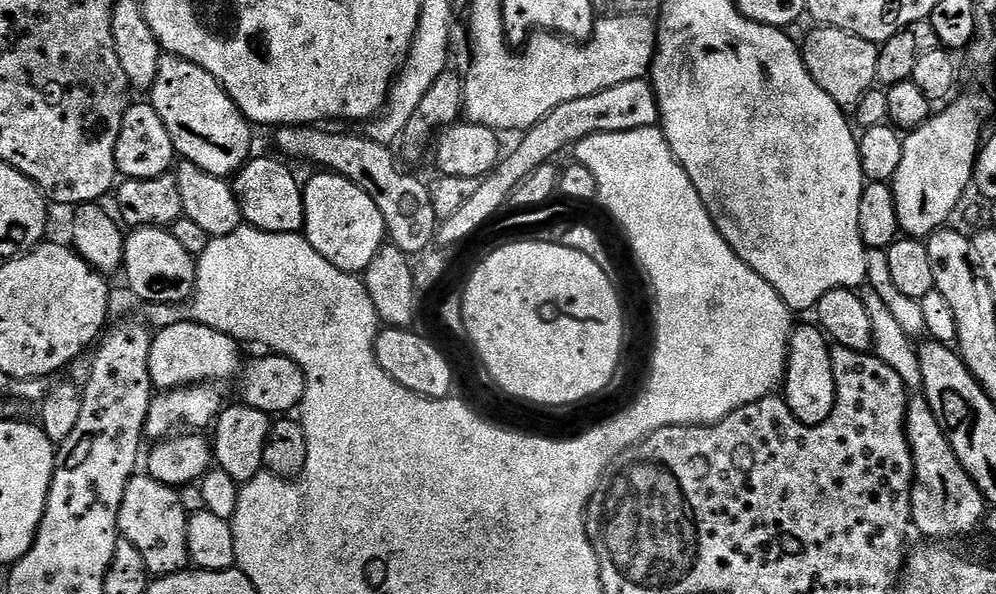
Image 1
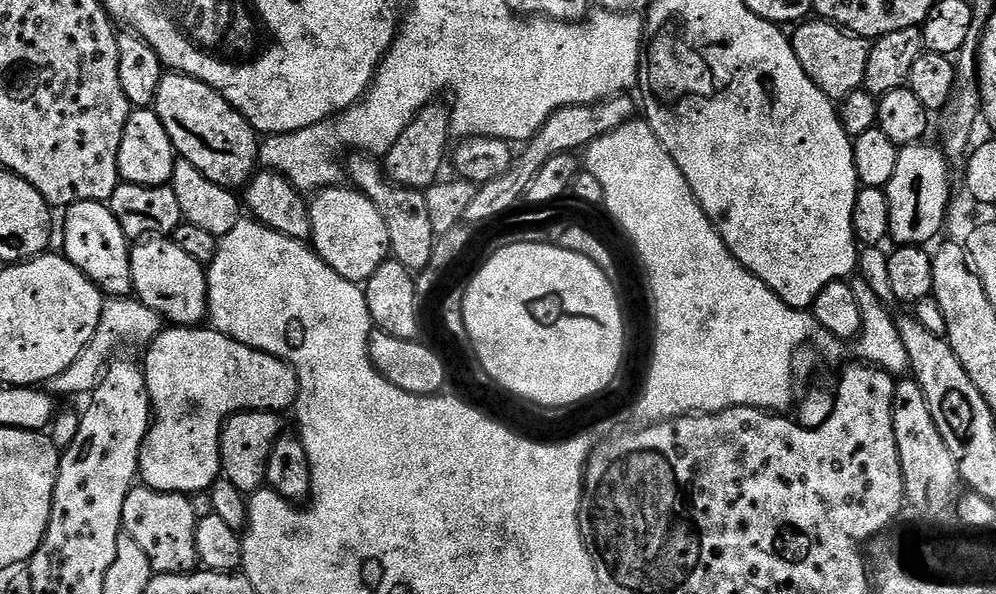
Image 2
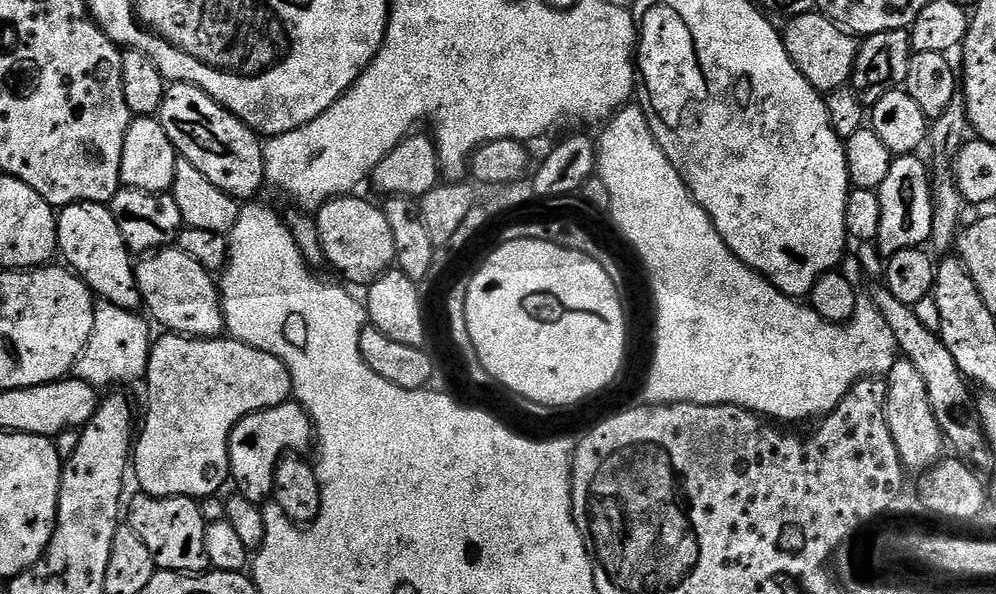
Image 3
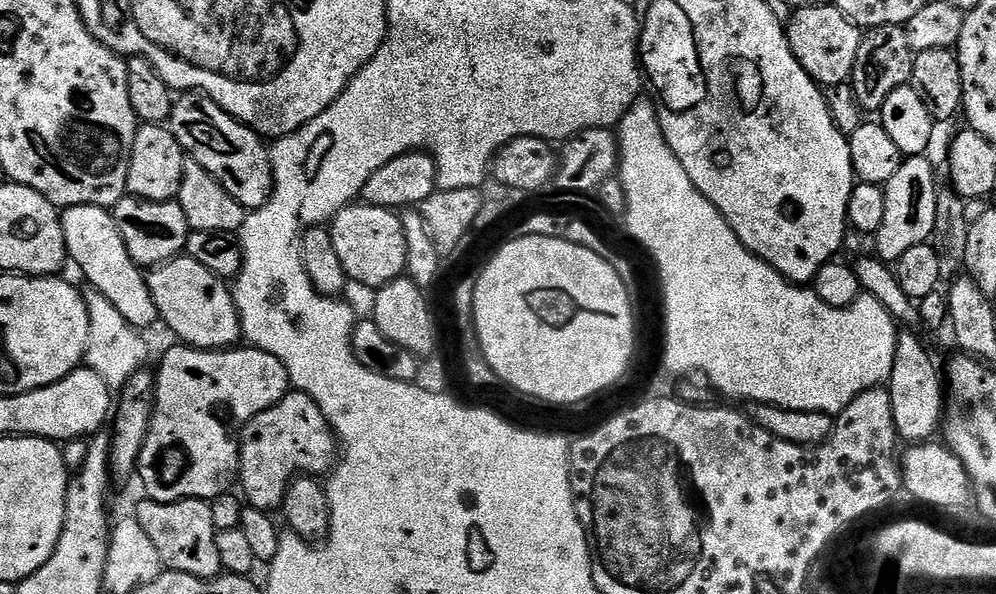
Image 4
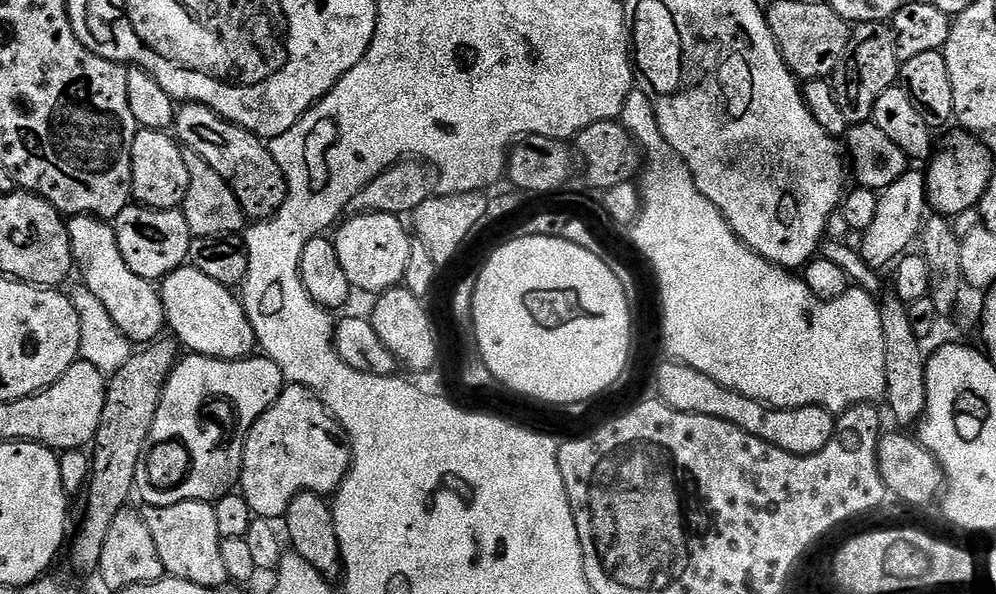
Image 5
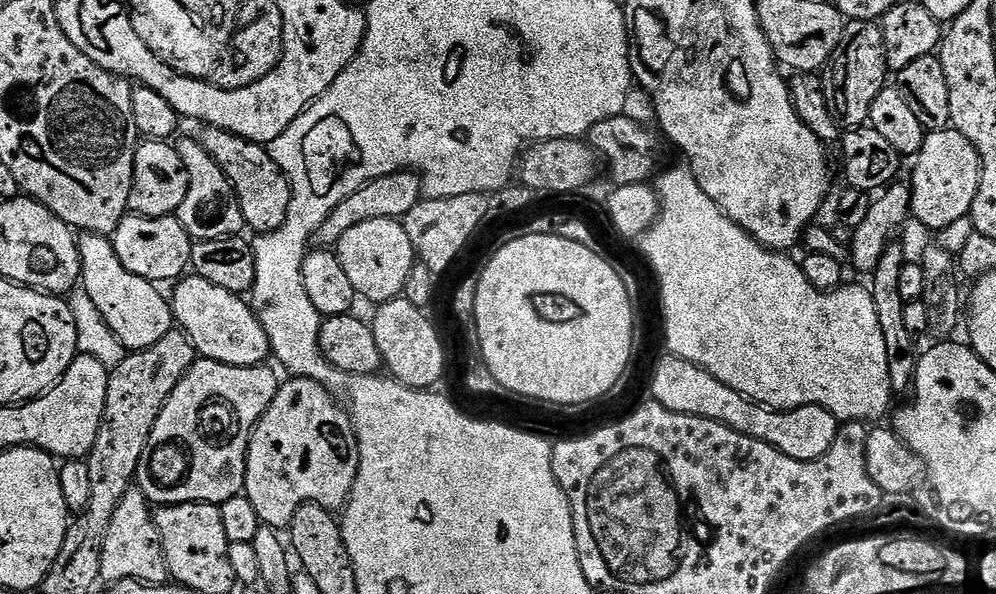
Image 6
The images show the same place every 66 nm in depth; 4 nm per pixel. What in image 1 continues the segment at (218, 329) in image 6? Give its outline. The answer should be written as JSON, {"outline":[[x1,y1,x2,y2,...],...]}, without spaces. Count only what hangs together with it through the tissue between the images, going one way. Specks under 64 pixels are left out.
{"outline":[[137,228,129,231,124,237,124,262,122,265,122,276,125,276,125,278,128,279,125,280,126,286,139,300,141,300,141,302,145,304,175,304,180,306,192,298,192,291,196,285,196,260,190,254,186,254,186,250,174,239,168,228]]}

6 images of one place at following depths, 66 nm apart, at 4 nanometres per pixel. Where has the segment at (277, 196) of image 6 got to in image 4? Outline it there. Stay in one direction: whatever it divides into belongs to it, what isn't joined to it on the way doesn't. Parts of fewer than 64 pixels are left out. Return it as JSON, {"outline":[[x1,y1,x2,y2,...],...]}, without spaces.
{"outline":[[180,94,175,97,166,121,180,147,202,166,245,210,261,208,272,197,272,158,270,148,253,128,238,122,208,96]]}

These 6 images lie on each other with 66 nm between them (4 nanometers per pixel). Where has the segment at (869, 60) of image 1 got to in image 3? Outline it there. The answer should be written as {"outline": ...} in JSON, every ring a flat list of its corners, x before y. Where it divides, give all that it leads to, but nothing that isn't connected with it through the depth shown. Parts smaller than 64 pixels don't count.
{"outline":[[813,10,801,16,793,16,785,24,788,25,782,28,782,35,786,46,786,54,790,54,794,66,807,78,810,86,814,86,817,92,821,94,827,94,845,87,851,81,858,51,858,40,853,33,845,30,836,21,819,10]]}

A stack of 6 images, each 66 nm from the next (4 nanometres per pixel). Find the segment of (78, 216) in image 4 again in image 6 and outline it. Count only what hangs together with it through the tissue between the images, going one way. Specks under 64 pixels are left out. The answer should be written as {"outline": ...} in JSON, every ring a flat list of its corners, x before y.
{"outline":[[84,234,79,237,78,243,82,287,86,294,90,294,94,306,98,306,102,318,106,318,106,326,114,330,124,349,129,353,144,351,166,337,167,332,174,328,169,297,165,293,163,296,153,281,130,274,130,270,118,262,118,254,114,254,109,237]]}

